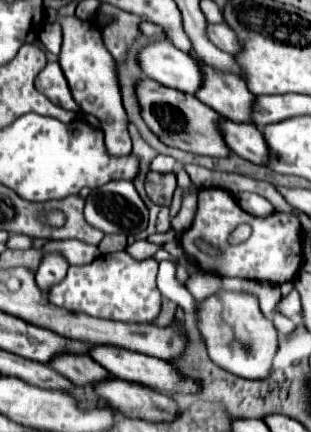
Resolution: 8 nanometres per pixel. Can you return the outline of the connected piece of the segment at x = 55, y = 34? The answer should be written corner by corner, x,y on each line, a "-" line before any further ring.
47,24
39,34
39,40
51,54
59,54
61,50
61,30
57,24

